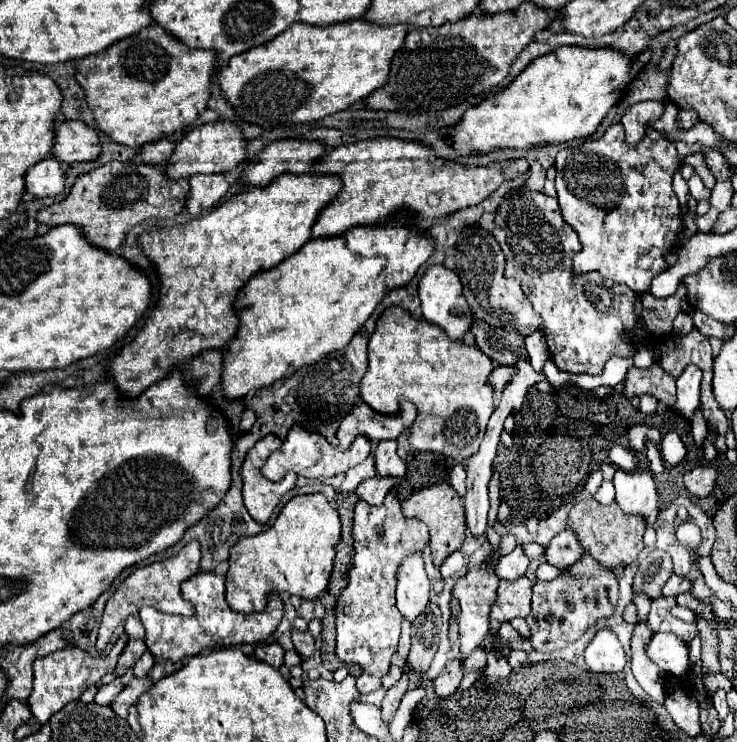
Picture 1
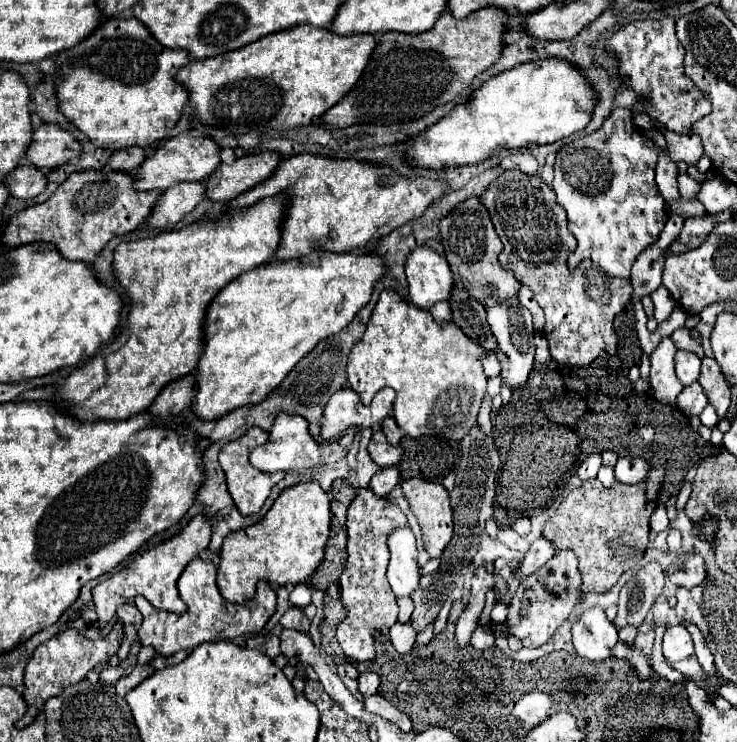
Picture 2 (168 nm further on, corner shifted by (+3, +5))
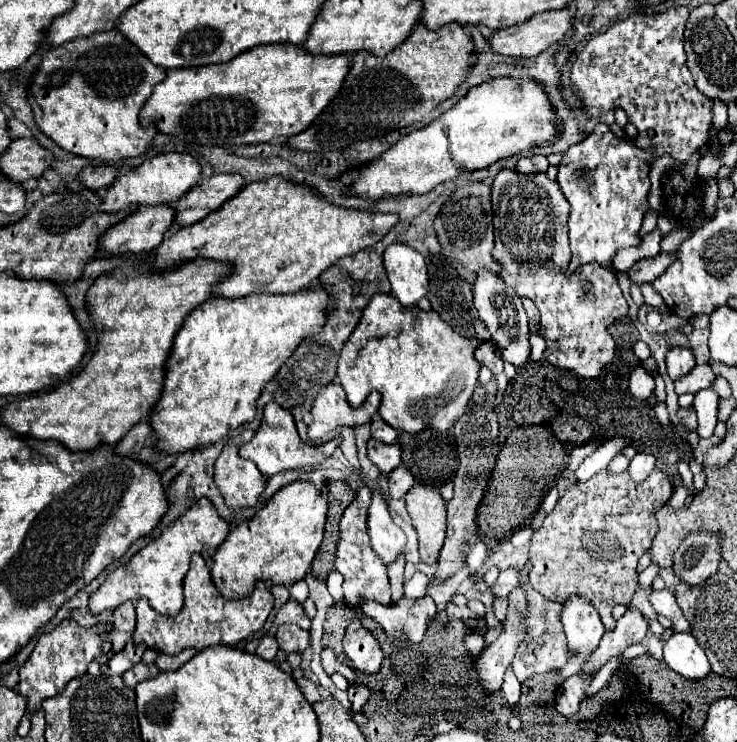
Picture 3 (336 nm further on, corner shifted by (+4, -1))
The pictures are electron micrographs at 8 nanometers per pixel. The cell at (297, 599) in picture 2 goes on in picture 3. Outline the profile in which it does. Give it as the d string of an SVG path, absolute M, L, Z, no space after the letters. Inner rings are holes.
M300 580L300 582L292 584L290 596L292 596L294 600L298 600L298 602L304 602L304 600L308 598L308 584L306 584L306 580Z

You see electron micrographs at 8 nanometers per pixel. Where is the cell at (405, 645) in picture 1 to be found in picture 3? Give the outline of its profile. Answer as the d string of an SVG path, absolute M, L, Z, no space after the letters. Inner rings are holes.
M400 554L398 560L394 560L392 564L388 564L388 578L390 578L390 586L392 586L392 598L400 600L402 598L402 582L404 582L404 556Z

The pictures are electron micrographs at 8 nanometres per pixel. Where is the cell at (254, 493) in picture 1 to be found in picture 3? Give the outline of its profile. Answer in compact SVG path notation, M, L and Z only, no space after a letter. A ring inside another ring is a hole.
M244 430L242 434L232 436L214 464L214 482L220 488L228 508L234 512L254 506L266 486L266 478L260 474L256 464L238 456L238 448L252 436L254 430Z

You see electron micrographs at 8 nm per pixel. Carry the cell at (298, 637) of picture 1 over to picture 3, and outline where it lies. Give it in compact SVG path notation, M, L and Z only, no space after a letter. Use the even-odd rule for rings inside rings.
M292 598L276 614L276 624L286 624L286 622L298 624L302 630L310 630L310 618L306 616L302 604Z

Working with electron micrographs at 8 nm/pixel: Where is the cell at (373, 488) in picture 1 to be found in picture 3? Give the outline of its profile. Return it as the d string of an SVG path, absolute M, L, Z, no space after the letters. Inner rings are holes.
M398 466L392 474L388 474L388 484L390 484L390 498L402 498L416 484L416 480L404 466Z

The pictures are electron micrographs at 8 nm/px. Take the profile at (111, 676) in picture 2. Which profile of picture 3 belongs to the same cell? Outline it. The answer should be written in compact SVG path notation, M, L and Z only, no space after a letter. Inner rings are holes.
M126 644L126 648L122 652L116 652L106 664L100 666L100 670L106 676L114 676L114 674L124 674L128 668L132 668L132 656L134 656L134 648L132 644Z

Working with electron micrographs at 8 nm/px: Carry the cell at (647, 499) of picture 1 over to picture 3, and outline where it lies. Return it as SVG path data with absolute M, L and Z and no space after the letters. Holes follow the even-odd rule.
M636 454L636 456L632 458L632 462L630 462L630 468L628 468L632 480L634 480L634 482L646 480L648 474L654 470L654 462L656 462L656 460L654 460L652 454Z

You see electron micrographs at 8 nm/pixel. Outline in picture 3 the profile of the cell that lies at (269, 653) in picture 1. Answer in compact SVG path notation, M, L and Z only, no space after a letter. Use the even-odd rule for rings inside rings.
M262 636L260 640L250 642L250 652L264 658L264 660L274 660L276 652L278 652L278 642L274 636Z

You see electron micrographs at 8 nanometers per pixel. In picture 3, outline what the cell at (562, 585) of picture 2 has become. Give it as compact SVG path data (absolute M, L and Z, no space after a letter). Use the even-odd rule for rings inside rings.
M516 588L508 598L510 598L510 608L506 614L504 632L492 646L482 650L480 658L476 660L478 684L486 694L498 692L502 688L502 674L512 662L518 642L524 638L524 626L522 626L522 616L520 616L522 610L526 608L524 592Z

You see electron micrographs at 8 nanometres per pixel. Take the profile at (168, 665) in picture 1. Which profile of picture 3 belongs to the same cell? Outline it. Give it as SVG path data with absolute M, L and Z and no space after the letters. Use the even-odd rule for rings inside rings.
M186 648L186 650L182 650L180 654L176 654L176 656L168 656L168 654L160 654L158 658L156 658L156 666L164 672L164 670L178 670L182 664L186 664L192 656L196 654L196 650L194 648Z

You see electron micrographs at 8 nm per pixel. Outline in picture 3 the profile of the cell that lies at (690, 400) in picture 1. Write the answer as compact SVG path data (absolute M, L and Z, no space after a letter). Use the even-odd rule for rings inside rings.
M672 346L668 350L668 354L666 354L666 368L668 368L668 376L672 380L678 380L678 378L686 376L694 366L696 366L696 358L694 358L694 352L690 348Z

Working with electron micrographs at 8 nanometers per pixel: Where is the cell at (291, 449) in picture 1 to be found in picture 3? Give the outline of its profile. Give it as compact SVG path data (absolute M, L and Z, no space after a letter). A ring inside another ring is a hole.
M268 402L264 406L264 416L262 416L260 428L256 430L254 438L238 450L238 454L242 458L248 458L248 460L256 462L258 470L264 476L272 476L272 474L278 474L282 470L300 470L304 466L312 466L312 464L318 464L318 462L324 460L324 454L318 446L308 446L300 440L298 432L296 432L296 426L294 426L292 412L280 408L276 402Z

